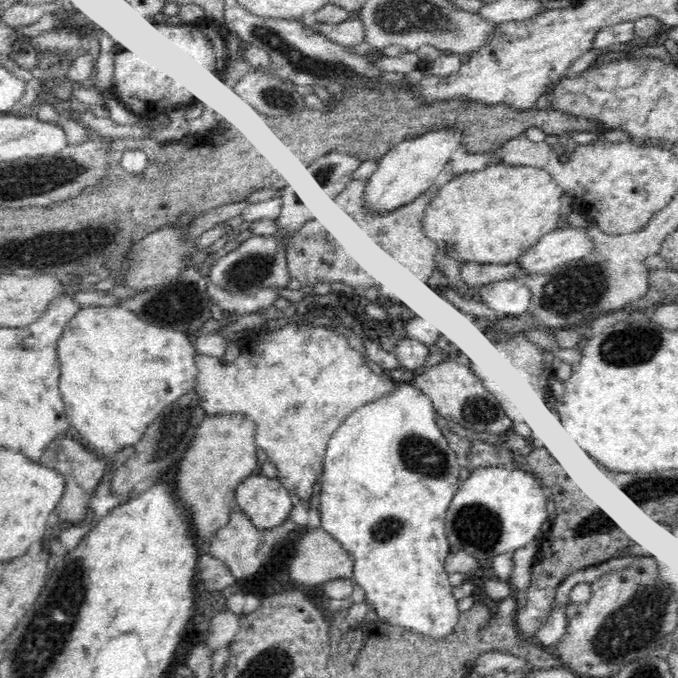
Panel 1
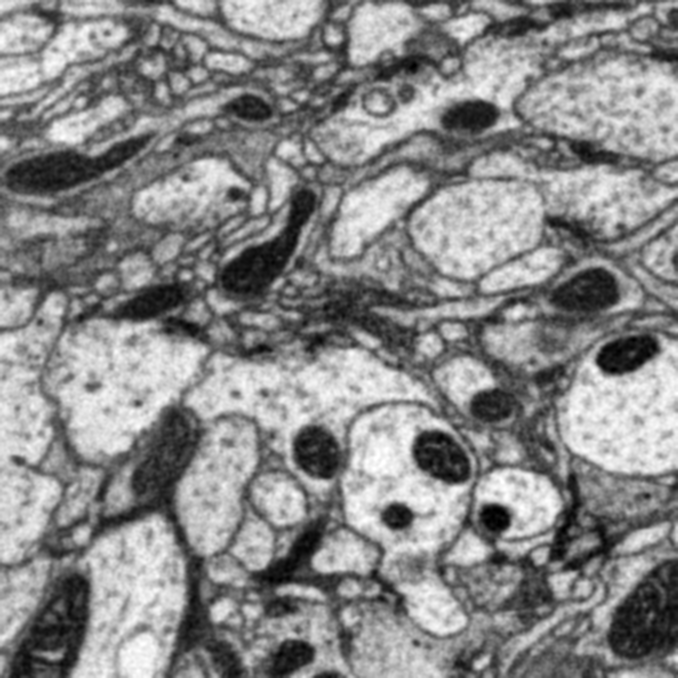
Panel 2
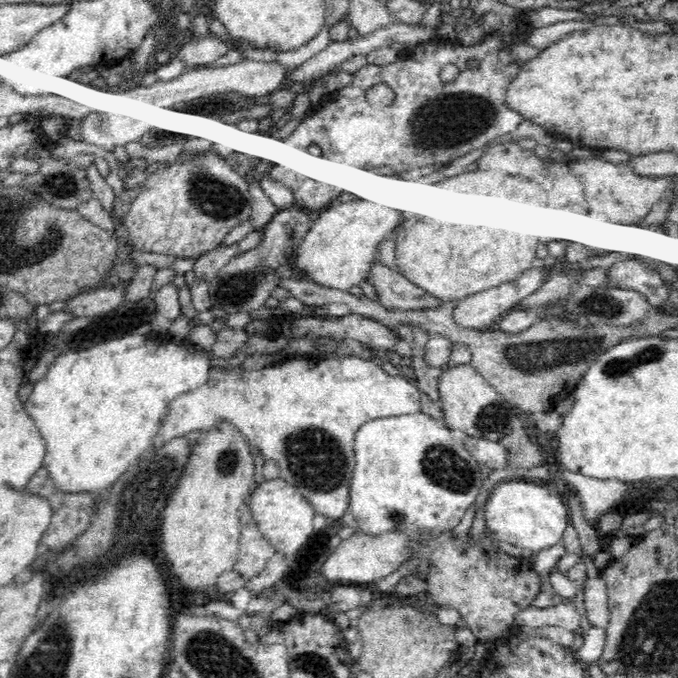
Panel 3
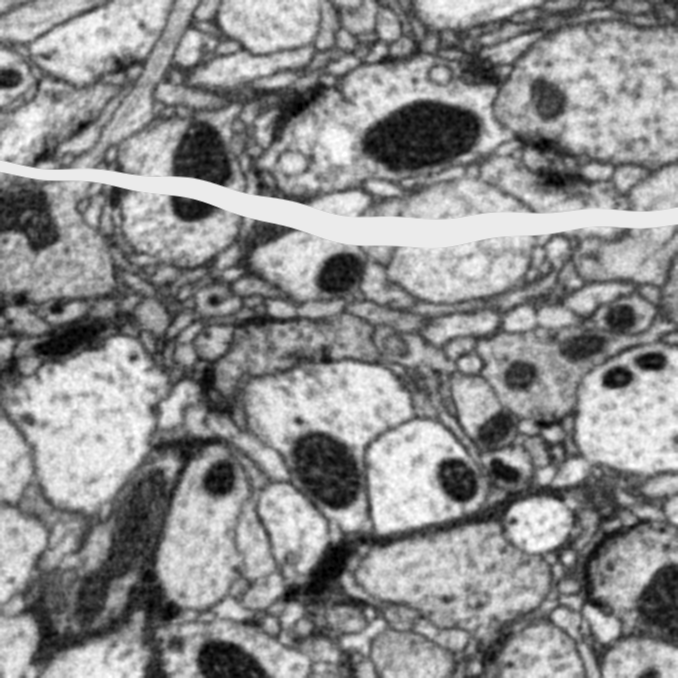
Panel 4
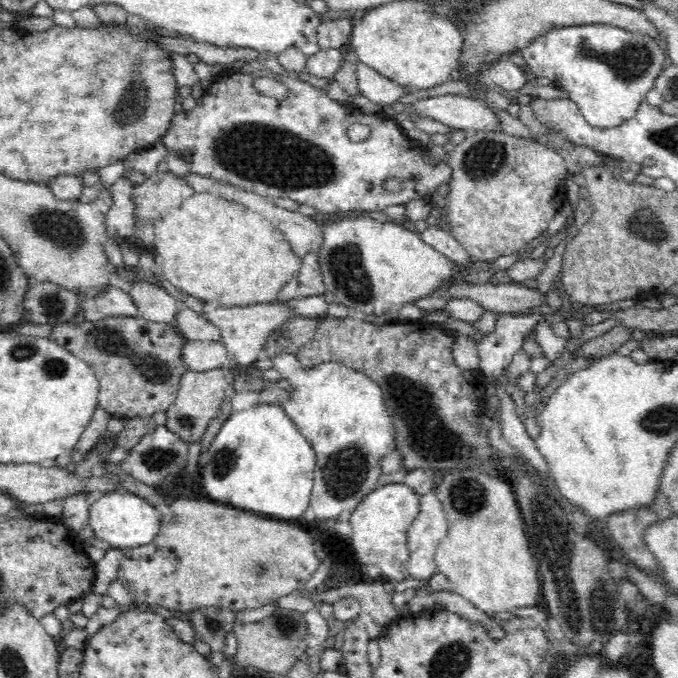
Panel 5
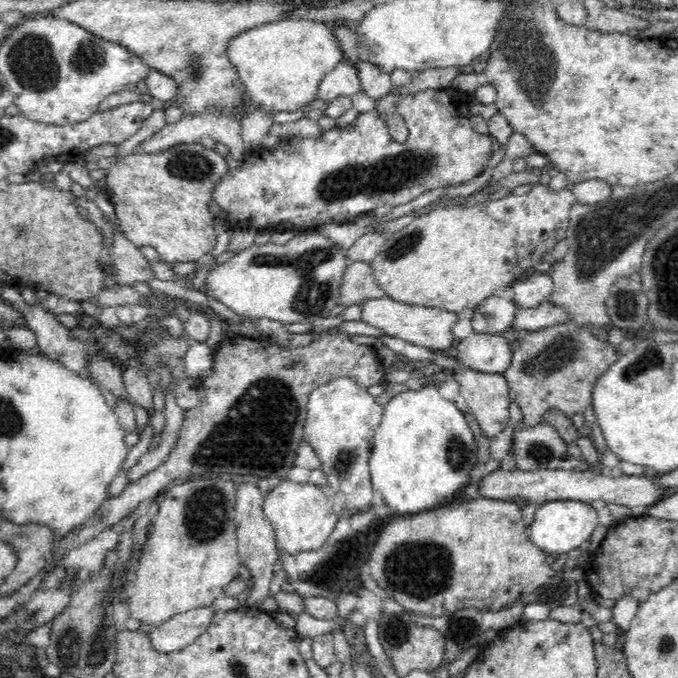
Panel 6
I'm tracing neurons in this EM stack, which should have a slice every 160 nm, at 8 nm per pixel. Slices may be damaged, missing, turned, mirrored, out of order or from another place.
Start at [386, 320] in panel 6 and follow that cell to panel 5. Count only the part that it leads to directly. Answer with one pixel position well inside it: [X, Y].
[243, 330]

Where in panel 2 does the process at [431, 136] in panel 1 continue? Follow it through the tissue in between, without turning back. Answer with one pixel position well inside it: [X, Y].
[368, 211]

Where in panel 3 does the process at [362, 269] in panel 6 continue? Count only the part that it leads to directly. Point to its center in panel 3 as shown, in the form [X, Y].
[395, 292]

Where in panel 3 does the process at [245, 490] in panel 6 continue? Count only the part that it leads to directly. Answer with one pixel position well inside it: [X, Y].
[254, 552]

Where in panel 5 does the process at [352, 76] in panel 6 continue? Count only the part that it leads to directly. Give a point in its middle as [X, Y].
[375, 88]

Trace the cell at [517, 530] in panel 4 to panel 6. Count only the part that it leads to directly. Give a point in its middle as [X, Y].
[559, 527]

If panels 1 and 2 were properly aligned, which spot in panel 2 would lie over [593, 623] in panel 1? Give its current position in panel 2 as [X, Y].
[603, 613]

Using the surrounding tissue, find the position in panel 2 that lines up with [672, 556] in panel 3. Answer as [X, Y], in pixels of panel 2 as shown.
[676, 539]

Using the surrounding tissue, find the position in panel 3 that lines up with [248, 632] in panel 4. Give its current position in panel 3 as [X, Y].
[241, 628]

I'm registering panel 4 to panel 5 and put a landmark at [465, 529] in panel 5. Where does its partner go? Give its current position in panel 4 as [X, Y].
[215, 537]

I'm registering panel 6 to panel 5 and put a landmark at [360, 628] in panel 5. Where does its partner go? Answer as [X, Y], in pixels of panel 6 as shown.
[317, 625]

